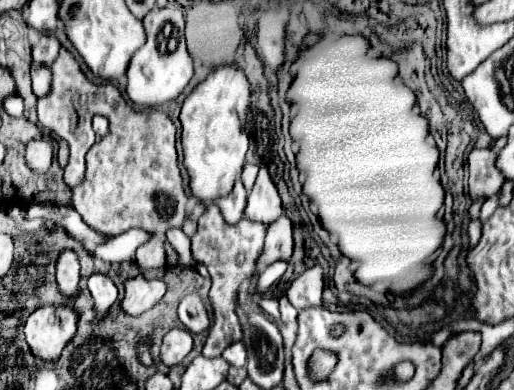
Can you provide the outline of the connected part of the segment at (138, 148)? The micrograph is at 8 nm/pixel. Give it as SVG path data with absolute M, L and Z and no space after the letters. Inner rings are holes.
M60 51L58 59L52 65L52 73L54 73L54 91L48 97L38 99L38 123L40 127L68 142L70 161L68 167L64 169L64 181L68 187L74 187L70 201L72 207L82 215L82 221L90 229L106 237L116 237L133 227L146 229L150 233L148 251L134 253L136 265L140 267L141 275L146 269L164 267L166 231L172 227L182 227L188 205L188 195L184 193L182 187L178 155L174 147L176 135L174 123L164 111L134 111L132 107L126 105L126 101L122 99L120 91L114 85L90 83L86 75L80 71L76 59L68 51ZM89 109L108 117L110 121L110 133L102 137L100 143L94 143L92 117L87 117ZM78 114L88 119L78 119L80 118ZM86 153L88 161L84 169ZM146 181L174 181L174 185L146 187Z

